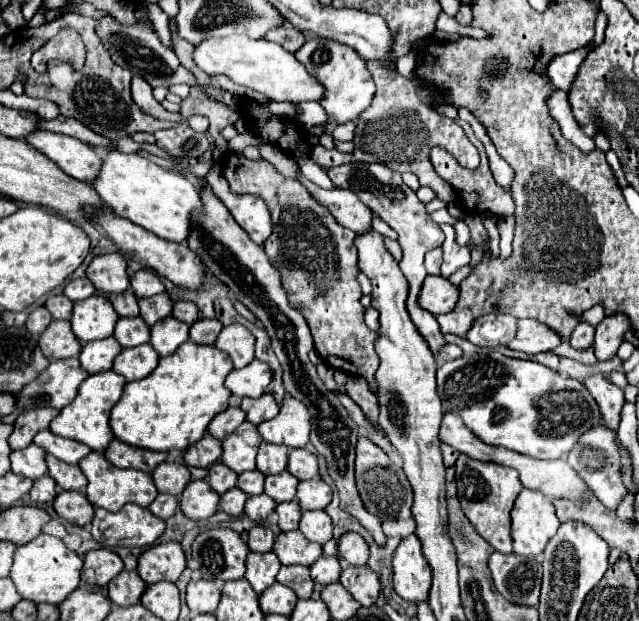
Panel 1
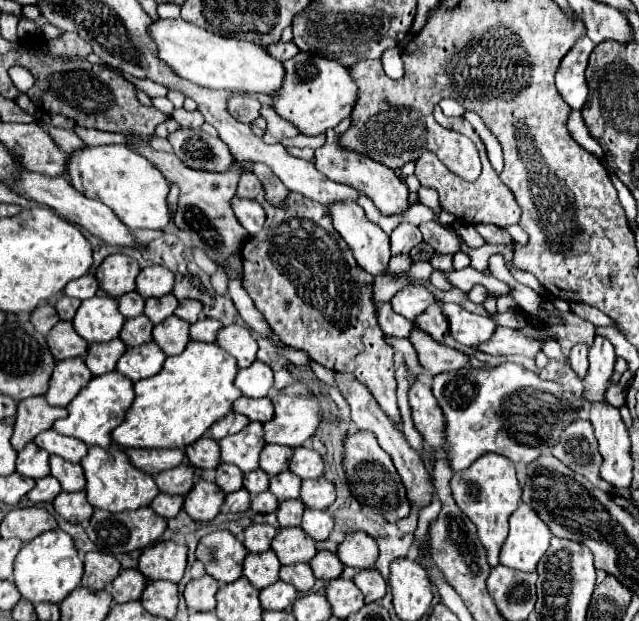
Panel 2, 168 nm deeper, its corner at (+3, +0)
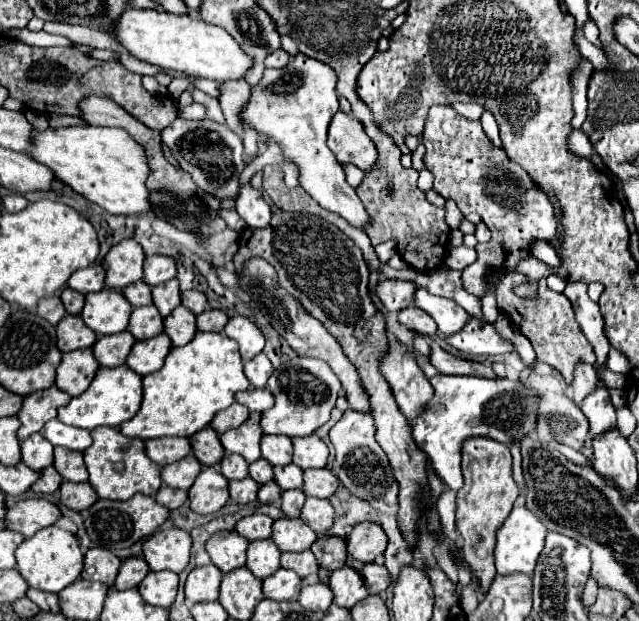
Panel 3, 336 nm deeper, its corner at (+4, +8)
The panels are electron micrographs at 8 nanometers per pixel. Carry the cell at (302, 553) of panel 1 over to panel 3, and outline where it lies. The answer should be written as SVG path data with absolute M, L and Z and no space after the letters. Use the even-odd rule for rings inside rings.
M281 517L273 523L273 541L279 551L305 551L317 539L317 533L311 531L301 519Z

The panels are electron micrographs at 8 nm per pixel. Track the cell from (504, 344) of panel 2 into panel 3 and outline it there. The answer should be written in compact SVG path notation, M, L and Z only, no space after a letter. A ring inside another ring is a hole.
M471 319L463 331L447 337L447 343L463 353L475 355L499 355L511 353L515 347L511 341L503 339L497 329L485 319Z

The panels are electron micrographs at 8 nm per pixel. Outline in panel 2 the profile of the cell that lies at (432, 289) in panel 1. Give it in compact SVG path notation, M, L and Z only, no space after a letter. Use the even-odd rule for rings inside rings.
M404 287L390 301L392 309L398 315L410 319L410 321L414 321L432 303L434 303L434 295L428 289L424 289L424 287Z

